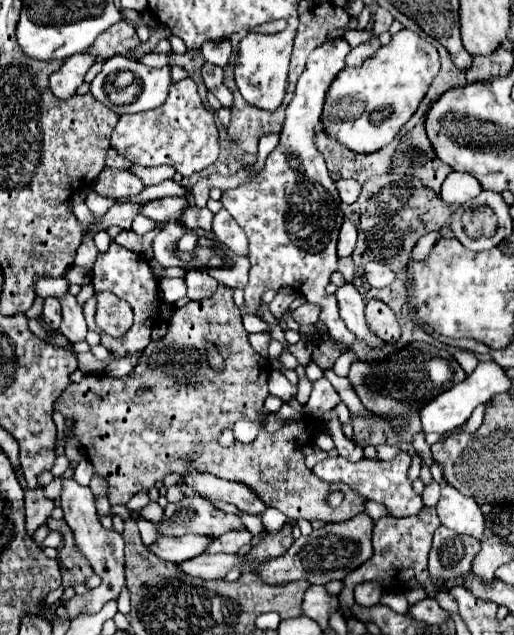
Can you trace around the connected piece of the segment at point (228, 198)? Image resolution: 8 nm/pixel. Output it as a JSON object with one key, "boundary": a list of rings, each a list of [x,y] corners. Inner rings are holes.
{"boundary":[[[338,38],[318,46],[310,54],[306,70],[298,80],[296,96],[286,108],[286,122],[278,148],[266,158],[262,170],[252,174],[250,182],[222,192],[220,198],[224,208],[232,214],[250,240],[248,260],[252,268],[250,282],[244,290],[246,310],[254,314],[256,308],[262,306],[262,294],[268,288],[278,290],[290,286],[298,294],[306,296],[310,304],[320,306],[320,322],[328,326],[330,338],[346,346],[350,346],[356,336],[344,328],[336,298],[326,294],[330,276],[338,270],[336,240],[344,222],[344,214],[340,210],[342,202],[336,194],[334,180],[326,170],[326,162],[322,154],[316,152],[314,134],[316,128],[322,126],[320,114],[326,92],[336,74],[344,68],[344,58],[350,50],[350,44],[344,38]],[[290,160],[294,160],[294,168],[290,166]]]}

